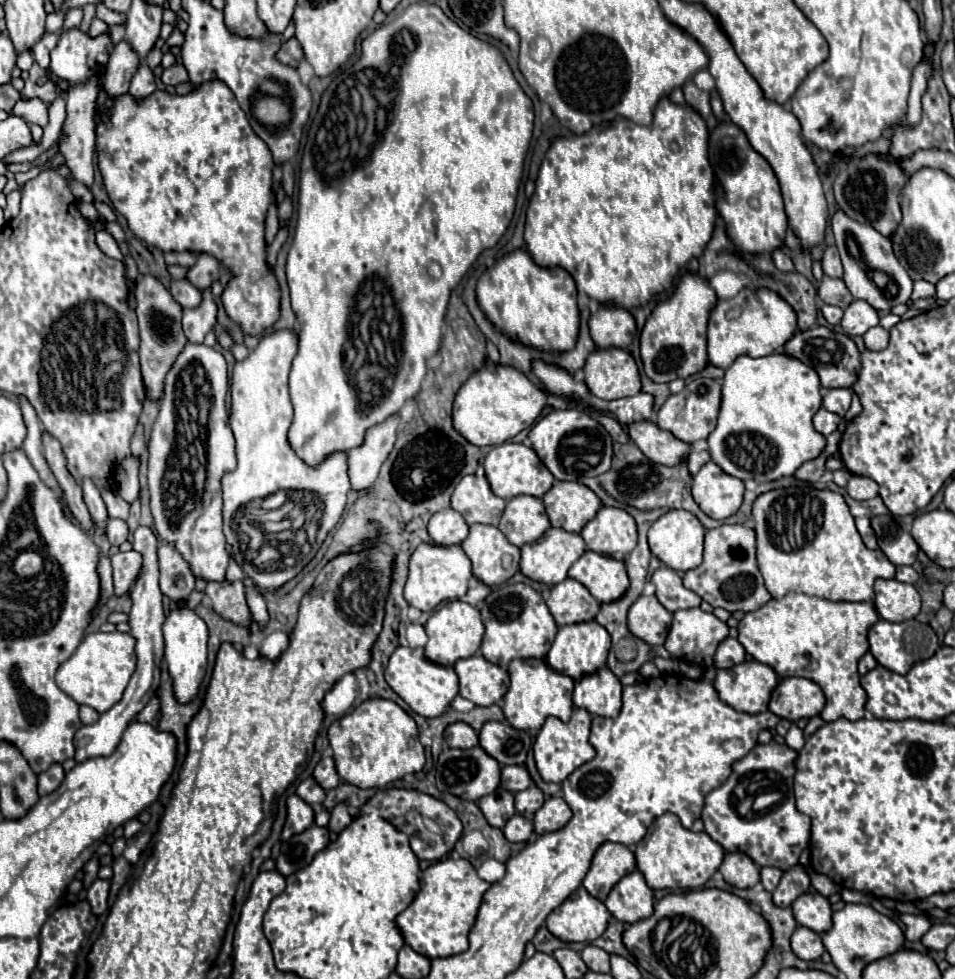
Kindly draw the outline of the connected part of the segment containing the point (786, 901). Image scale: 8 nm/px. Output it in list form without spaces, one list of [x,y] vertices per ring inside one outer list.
[[[796,864],[784,872],[778,888],[772,892],[774,904],[776,906],[790,906],[794,902],[794,898],[808,892],[808,888],[810,888],[808,868],[802,864]]]

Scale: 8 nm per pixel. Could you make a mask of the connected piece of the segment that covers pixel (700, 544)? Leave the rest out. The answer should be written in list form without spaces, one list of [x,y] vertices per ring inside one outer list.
[[[668,510],[662,514],[648,530],[648,544],[652,554],[664,562],[666,566],[674,570],[692,570],[698,568],[702,562],[702,550],[704,550],[704,526],[702,522],[688,510]]]

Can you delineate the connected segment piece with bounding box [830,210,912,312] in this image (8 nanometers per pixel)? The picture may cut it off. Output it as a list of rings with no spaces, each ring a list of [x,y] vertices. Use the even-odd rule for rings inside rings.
[[[836,210],[830,218],[830,228],[836,240],[836,248],[840,252],[842,264],[844,264],[844,284],[852,292],[856,300],[866,300],[872,308],[890,312],[896,304],[906,304],[912,294],[912,278],[906,274],[906,270],[900,266],[898,258],[894,256],[890,238],[882,236],[878,230],[874,230],[870,224],[860,224],[852,218],[848,218],[842,210]],[[874,274],[884,274],[886,286],[878,286],[874,282]]]

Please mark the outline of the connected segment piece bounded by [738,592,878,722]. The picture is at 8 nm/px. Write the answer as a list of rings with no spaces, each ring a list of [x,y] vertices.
[[[790,592],[782,600],[770,600],[766,606],[748,612],[738,624],[738,642],[754,660],[772,666],[780,678],[800,676],[814,680],[826,694],[826,706],[820,712],[824,722],[834,722],[838,718],[860,720],[864,716],[866,692],[860,688],[856,664],[858,658],[862,658],[862,654],[868,652],[866,634],[876,620],[878,612],[874,610],[872,602],[830,602],[802,592]]]

